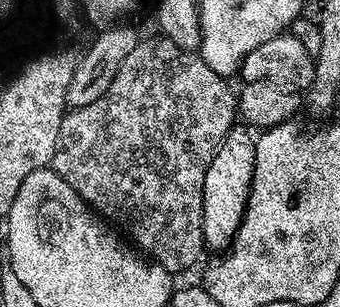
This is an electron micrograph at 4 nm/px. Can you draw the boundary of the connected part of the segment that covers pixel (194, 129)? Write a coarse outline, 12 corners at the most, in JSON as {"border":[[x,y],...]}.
{"border":[[161,37],[67,110],[52,170],[171,273],[236,95]]}

